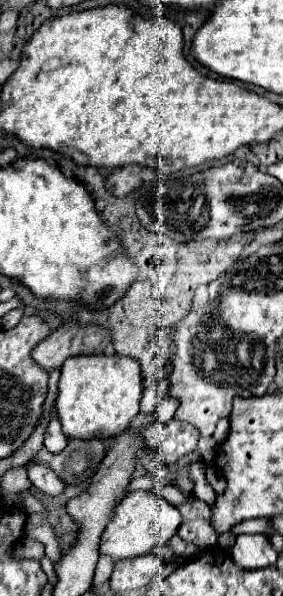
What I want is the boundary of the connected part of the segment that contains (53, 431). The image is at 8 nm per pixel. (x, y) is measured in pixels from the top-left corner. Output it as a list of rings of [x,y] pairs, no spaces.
[[[54,418],[54,420],[48,424],[46,432],[44,432],[44,446],[46,446],[52,454],[58,454],[58,452],[62,452],[62,450],[66,448],[66,444],[68,444],[68,438],[64,436],[64,432],[62,432],[62,428],[60,428],[60,422]]]

